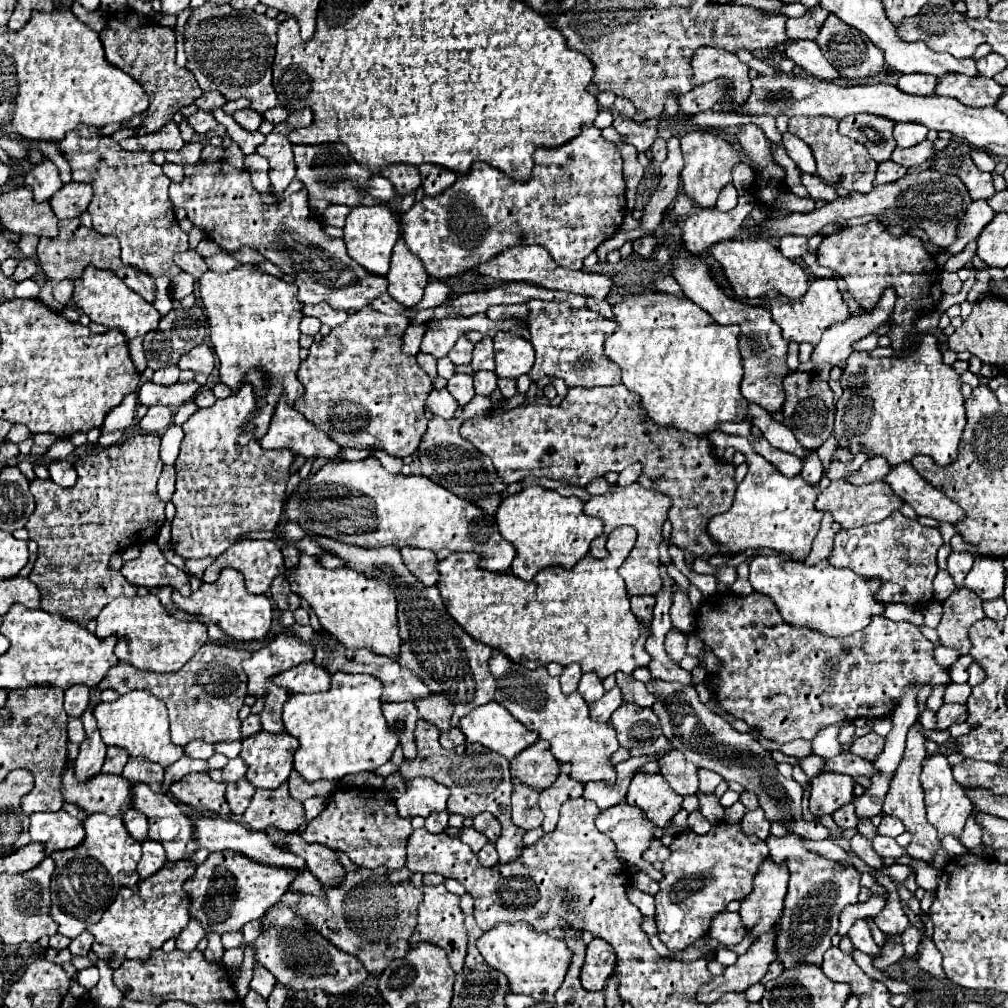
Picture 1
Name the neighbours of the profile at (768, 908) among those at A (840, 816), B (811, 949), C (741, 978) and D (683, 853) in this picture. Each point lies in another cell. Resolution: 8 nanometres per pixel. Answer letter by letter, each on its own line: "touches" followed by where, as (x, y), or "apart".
A: apart
B: touches (787, 884)
C: touches (764, 934)
D: touches (753, 880)

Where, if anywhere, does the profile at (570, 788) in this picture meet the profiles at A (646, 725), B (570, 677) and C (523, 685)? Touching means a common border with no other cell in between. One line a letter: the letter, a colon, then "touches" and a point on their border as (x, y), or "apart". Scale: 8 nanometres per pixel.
A: apart
B: apart
C: touches (575, 779)

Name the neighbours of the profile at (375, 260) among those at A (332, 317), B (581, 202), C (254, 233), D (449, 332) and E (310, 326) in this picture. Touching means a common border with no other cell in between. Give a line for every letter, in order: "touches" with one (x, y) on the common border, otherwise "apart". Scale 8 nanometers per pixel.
A: apart
B: touches (400, 226)
C: touches (357, 262)
D: apart
E: apart

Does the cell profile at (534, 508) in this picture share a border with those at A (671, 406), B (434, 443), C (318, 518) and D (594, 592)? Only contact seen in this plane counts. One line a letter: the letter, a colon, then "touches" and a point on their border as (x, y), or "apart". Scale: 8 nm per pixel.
A: apart
B: touches (500, 504)
C: touches (506, 540)
D: touches (546, 568)

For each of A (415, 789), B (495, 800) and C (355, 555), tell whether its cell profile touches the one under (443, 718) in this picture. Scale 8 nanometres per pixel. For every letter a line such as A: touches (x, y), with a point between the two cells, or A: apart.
A: apart
B: touches (430, 723)
C: touches (447, 700)

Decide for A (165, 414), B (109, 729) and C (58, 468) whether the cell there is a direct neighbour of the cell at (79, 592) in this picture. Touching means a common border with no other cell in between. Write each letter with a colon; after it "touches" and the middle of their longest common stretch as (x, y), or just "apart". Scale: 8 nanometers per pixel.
A: touches (151, 432)
B: apart
C: touches (65, 487)

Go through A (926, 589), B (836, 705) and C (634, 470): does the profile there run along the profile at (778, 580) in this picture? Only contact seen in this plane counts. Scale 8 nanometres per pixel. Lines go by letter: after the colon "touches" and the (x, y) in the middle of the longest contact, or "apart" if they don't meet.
A: touches (863, 578)
B: touches (806, 626)
C: apart

